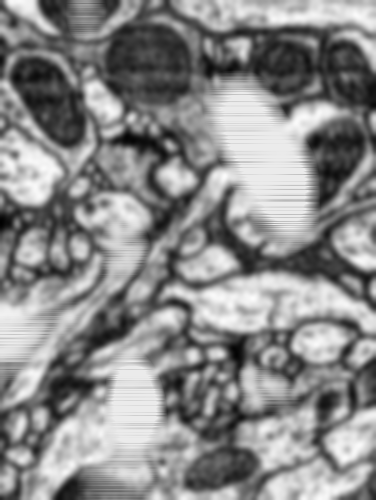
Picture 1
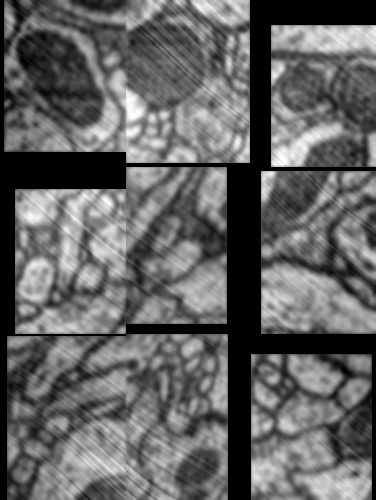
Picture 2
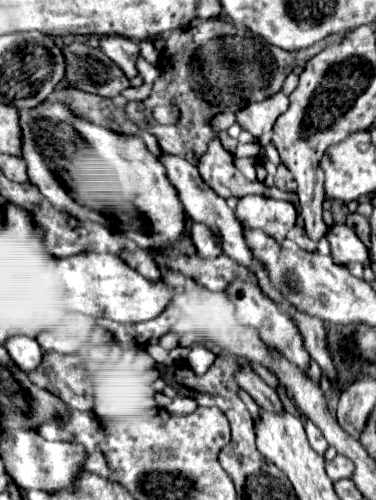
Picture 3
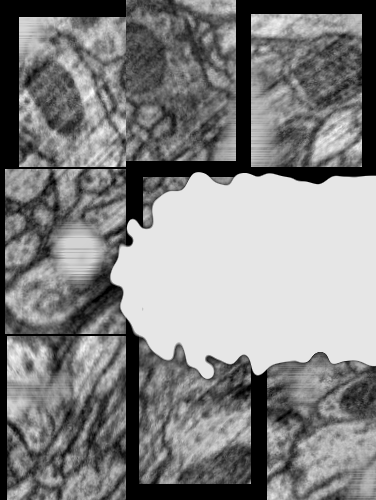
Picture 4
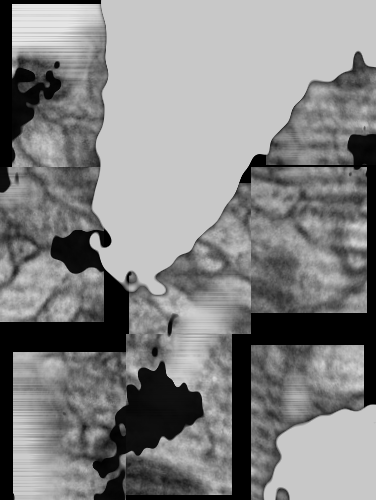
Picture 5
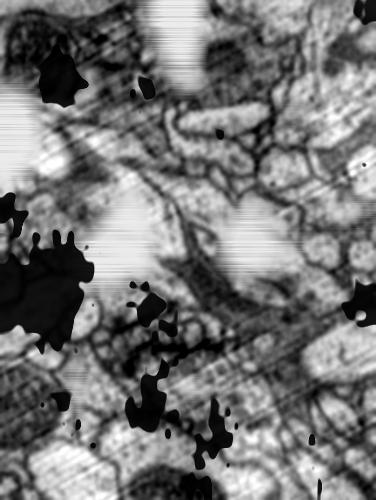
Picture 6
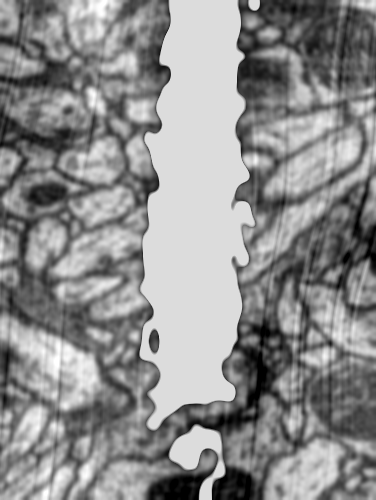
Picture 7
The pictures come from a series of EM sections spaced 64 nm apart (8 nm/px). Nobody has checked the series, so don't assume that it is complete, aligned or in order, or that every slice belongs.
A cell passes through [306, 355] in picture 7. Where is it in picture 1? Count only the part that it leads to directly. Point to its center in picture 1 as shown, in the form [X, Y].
[364, 351]

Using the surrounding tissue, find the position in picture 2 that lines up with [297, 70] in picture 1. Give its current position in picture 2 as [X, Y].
[319, 94]

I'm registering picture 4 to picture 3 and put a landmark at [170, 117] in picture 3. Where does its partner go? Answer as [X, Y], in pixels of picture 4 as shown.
[187, 109]

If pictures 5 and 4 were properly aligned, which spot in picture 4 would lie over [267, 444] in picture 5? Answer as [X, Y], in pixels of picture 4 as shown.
[119, 447]

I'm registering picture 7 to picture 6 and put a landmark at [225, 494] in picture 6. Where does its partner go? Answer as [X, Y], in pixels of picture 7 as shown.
[151, 494]

